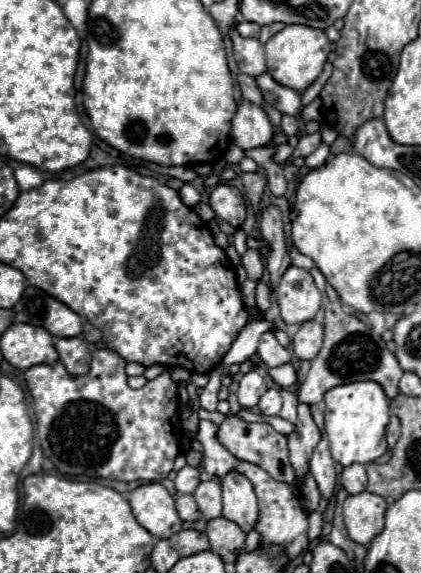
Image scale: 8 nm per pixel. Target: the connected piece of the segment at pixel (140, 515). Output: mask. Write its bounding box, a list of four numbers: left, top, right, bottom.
[128,482,182,538]

